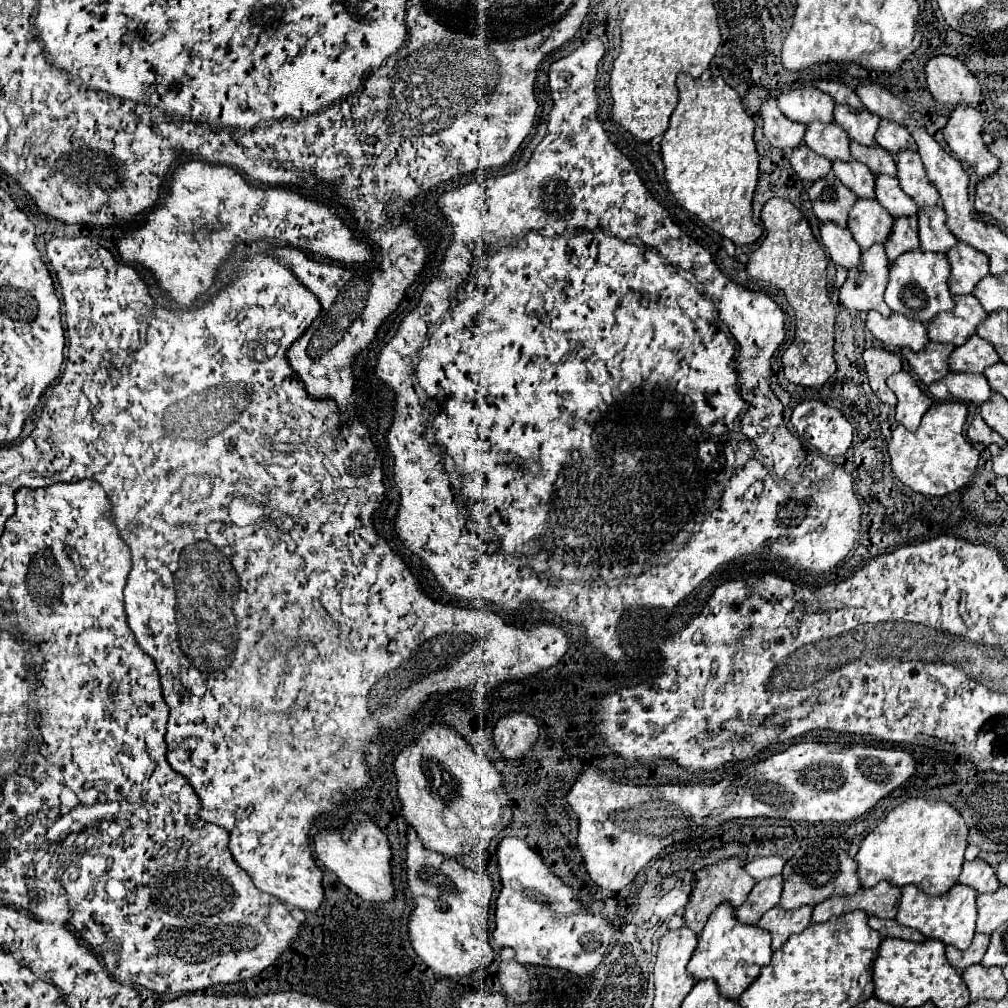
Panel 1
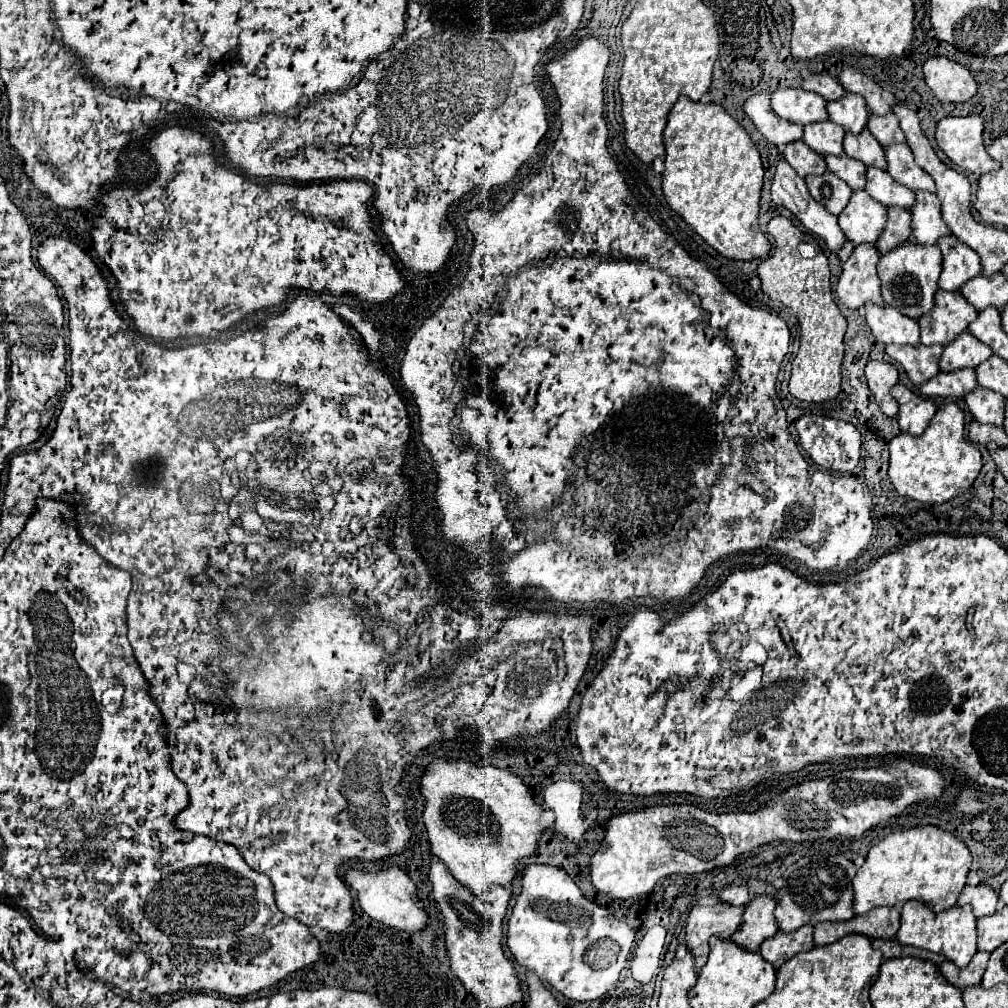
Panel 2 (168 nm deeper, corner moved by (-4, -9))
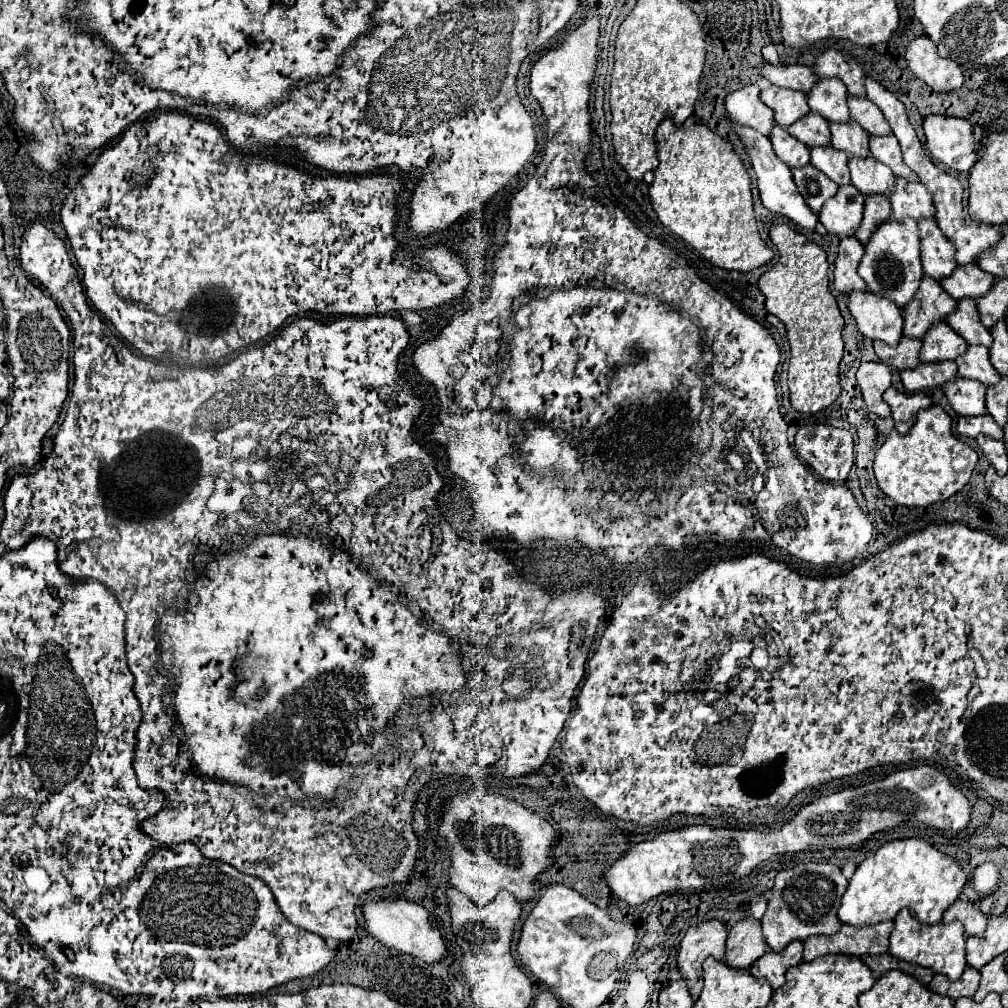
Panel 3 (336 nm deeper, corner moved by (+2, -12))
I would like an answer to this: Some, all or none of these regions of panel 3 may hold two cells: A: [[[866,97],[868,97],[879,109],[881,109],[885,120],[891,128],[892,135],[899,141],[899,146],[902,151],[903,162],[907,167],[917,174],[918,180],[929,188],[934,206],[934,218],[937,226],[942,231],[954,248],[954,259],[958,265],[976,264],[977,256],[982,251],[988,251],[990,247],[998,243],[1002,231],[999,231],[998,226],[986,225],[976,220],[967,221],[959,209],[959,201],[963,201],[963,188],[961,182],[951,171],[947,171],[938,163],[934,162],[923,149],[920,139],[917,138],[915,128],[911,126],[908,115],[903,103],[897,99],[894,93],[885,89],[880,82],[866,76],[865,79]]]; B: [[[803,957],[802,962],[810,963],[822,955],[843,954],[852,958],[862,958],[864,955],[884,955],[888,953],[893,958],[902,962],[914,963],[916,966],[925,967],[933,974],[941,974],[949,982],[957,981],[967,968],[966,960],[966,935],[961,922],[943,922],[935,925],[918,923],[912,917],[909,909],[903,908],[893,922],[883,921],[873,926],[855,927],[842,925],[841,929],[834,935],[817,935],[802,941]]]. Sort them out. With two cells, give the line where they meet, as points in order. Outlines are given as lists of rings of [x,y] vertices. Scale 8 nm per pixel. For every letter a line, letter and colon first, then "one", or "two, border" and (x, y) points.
A: one
B: two, border (893, 922), (892, 931), (889, 936), (889, 951)

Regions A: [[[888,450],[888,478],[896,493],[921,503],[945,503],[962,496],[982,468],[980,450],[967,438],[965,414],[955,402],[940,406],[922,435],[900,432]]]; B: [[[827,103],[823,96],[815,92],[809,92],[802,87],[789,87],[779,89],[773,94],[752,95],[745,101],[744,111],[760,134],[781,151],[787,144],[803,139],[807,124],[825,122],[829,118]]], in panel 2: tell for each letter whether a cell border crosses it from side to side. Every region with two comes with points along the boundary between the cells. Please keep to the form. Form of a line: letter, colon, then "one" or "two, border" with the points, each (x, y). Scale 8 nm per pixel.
A: one
B: two, border (770, 94), (770, 107), (776, 115), (804, 126)

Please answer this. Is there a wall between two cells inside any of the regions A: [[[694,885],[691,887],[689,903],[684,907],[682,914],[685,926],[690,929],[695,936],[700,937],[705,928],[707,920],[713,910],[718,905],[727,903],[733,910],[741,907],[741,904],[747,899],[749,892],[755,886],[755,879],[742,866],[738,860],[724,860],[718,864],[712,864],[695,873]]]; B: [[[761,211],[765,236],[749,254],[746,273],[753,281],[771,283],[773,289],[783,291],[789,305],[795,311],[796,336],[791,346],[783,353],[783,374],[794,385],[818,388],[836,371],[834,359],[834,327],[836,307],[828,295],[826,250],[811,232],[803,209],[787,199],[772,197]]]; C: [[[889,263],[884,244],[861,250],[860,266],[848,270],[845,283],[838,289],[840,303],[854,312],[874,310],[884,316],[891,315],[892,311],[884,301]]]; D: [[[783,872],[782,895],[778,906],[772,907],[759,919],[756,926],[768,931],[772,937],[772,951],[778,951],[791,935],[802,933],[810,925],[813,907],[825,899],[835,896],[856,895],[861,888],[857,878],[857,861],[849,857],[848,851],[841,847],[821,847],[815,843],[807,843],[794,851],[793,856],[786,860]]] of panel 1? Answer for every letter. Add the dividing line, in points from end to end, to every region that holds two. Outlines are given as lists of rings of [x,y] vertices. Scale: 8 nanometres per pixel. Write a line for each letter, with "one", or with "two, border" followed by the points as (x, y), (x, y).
A: one
B: one
C: one
D: two, border (778, 906), (784, 910), (797, 908), (804, 904), (812, 907)

